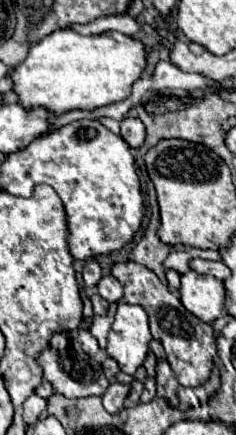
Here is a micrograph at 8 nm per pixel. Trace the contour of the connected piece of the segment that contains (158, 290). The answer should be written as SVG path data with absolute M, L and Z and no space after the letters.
M116 262L110 268L110 274L120 280L124 286L124 302L128 304L138 304L146 310L148 320L150 320L150 330L156 340L162 342L166 350L166 358L182 386L198 386L208 380L210 370L212 370L212 360L216 354L216 338L214 330L210 324L198 320L194 314L190 314L180 298L172 294L160 280L158 276L148 270L142 264L136 262Z

